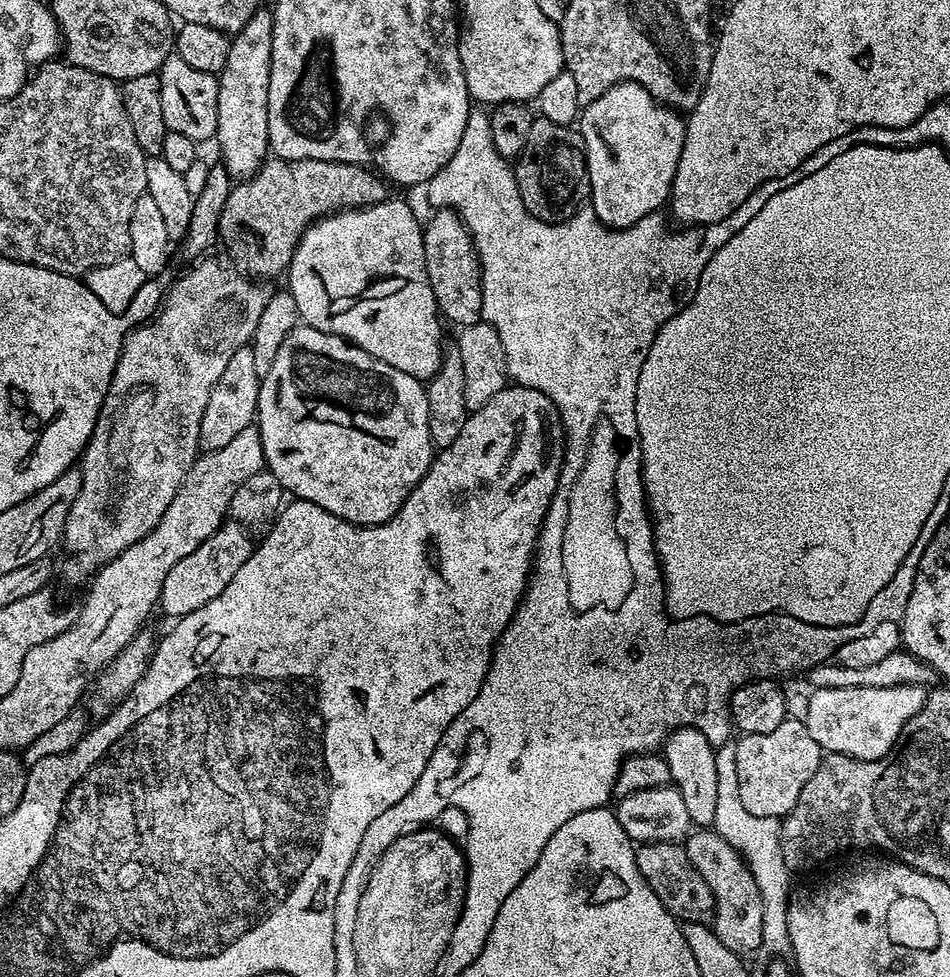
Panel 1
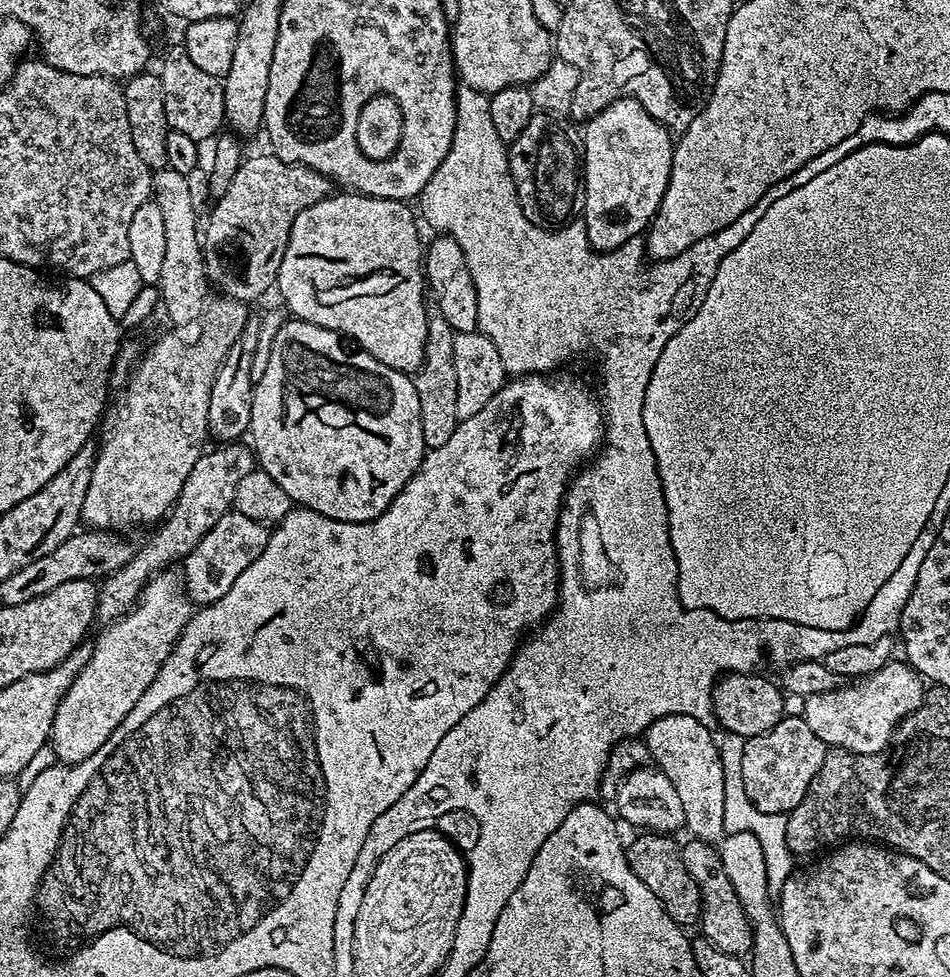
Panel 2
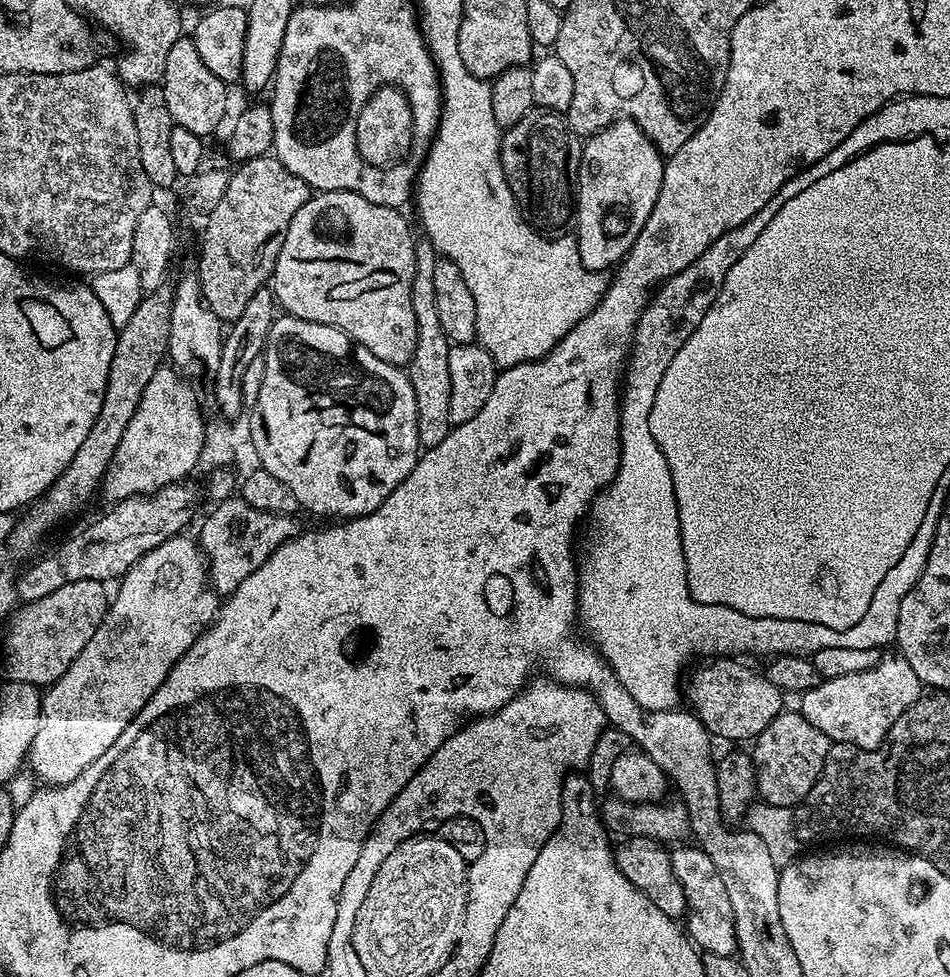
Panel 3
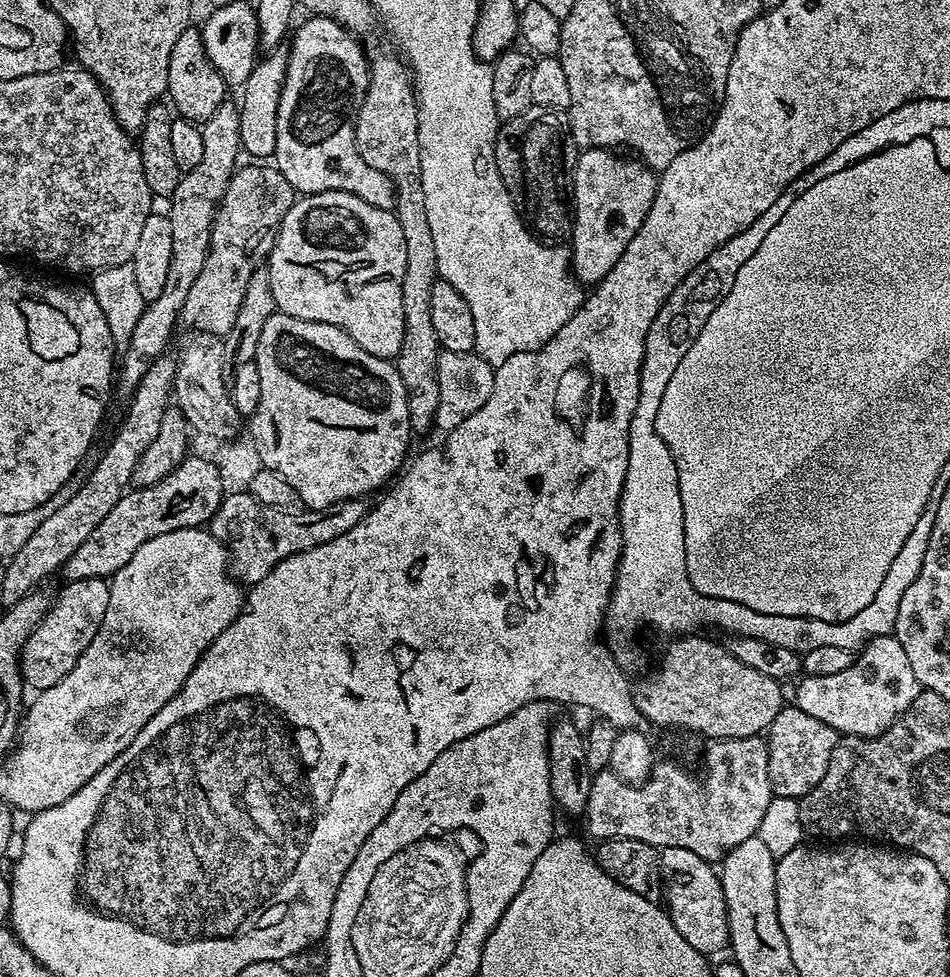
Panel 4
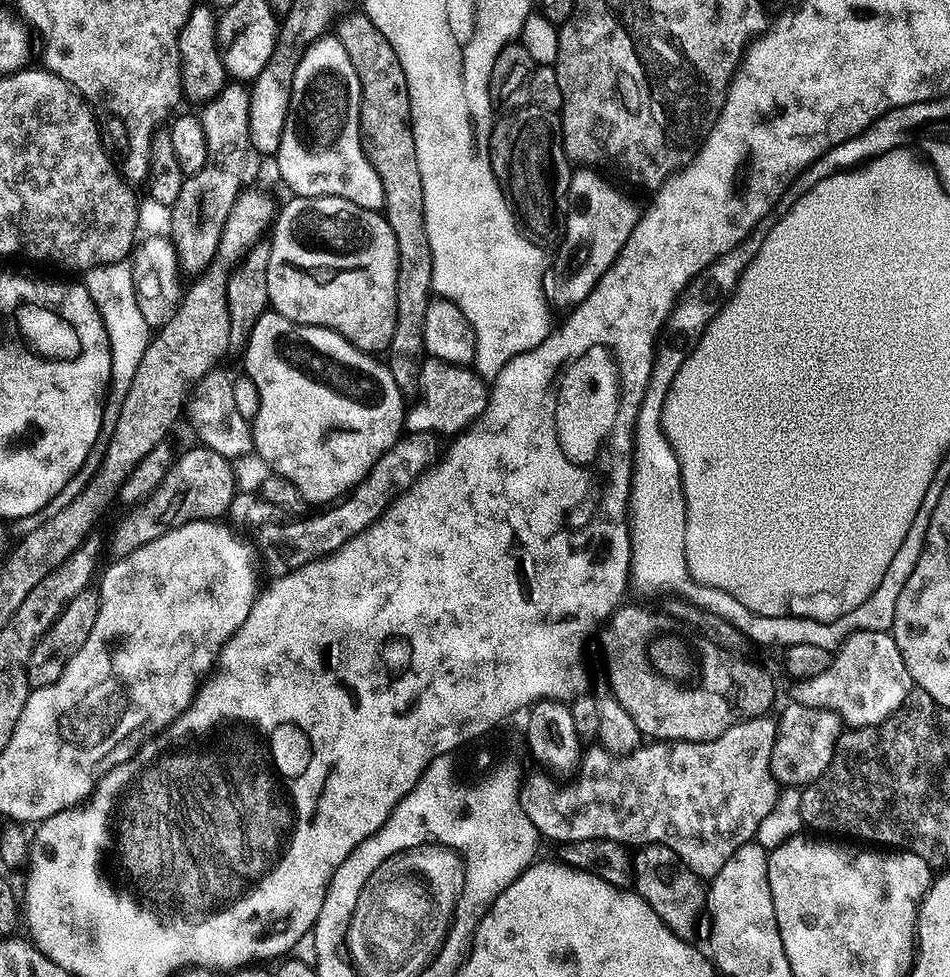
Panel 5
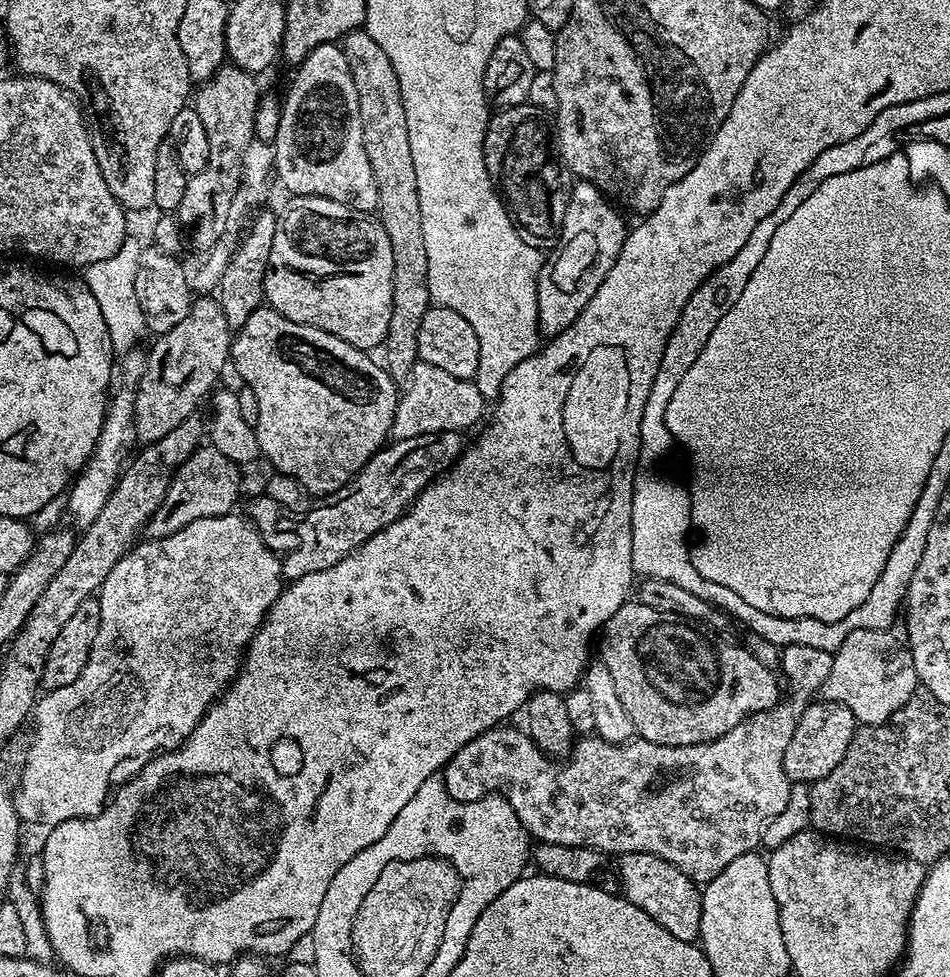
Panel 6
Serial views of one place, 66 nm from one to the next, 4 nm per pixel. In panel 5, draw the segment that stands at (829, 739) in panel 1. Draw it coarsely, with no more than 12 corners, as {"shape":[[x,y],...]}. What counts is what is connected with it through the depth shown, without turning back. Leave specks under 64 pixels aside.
{"shape":[[891,631],[855,632],[791,699],[875,728],[914,691]]}

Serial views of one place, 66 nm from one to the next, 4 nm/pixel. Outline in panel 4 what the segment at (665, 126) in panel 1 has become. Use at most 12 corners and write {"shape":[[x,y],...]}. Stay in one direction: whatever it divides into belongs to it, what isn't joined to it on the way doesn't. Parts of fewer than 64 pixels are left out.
{"shape":[[586,148],[571,169],[570,263],[614,270],[652,208],[643,160]]}

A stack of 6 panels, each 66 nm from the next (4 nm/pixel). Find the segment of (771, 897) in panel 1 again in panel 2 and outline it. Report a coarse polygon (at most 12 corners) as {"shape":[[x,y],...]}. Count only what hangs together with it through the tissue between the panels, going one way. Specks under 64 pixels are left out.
{"shape":[[746,738],[719,739],[725,779],[724,833],[752,832],[762,845],[767,888],[778,894],[796,858],[786,814],[746,797]]}

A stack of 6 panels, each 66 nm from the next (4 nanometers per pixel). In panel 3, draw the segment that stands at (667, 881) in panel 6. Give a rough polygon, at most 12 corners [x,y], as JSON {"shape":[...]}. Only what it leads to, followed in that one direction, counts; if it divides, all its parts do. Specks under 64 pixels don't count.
{"shape":[[699,846],[671,849],[686,935],[701,953],[737,955],[734,910]]}

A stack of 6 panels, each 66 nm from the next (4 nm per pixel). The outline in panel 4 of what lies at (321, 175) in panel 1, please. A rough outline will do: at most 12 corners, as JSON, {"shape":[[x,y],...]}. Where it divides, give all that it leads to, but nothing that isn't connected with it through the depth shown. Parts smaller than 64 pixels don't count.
{"shape":[[237,167],[183,323],[221,338],[267,261],[296,189]]}

